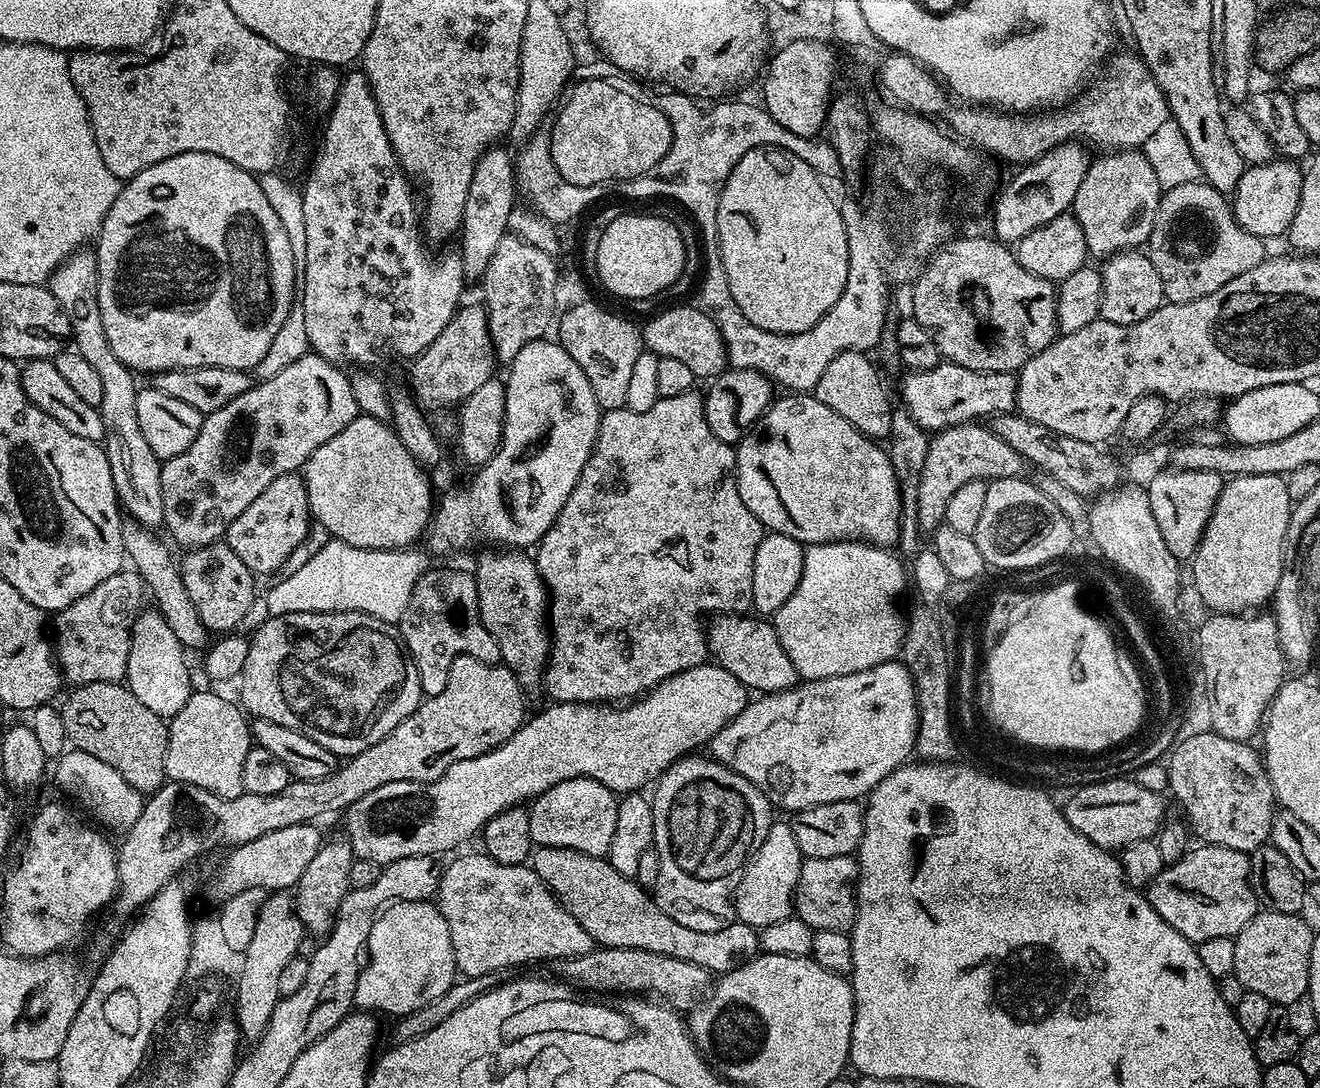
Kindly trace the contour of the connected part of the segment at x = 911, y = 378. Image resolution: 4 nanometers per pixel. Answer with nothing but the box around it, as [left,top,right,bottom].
[900,362,1016,434]

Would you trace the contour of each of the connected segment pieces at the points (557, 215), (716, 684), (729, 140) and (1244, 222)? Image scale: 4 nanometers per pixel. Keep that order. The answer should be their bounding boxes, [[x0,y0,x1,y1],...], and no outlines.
[[515,130,606,226],[342,662,749,866],[622,90,840,254],[1231,158,1303,238]]

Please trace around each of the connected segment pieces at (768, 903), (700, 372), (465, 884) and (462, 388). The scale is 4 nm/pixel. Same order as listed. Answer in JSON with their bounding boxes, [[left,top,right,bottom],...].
[[734,823,806,930],[642,304,729,378],[438,854,594,977],[410,309,498,411]]

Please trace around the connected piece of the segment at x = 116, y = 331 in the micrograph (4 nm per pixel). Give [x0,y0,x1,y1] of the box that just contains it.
[94,154,298,374]

